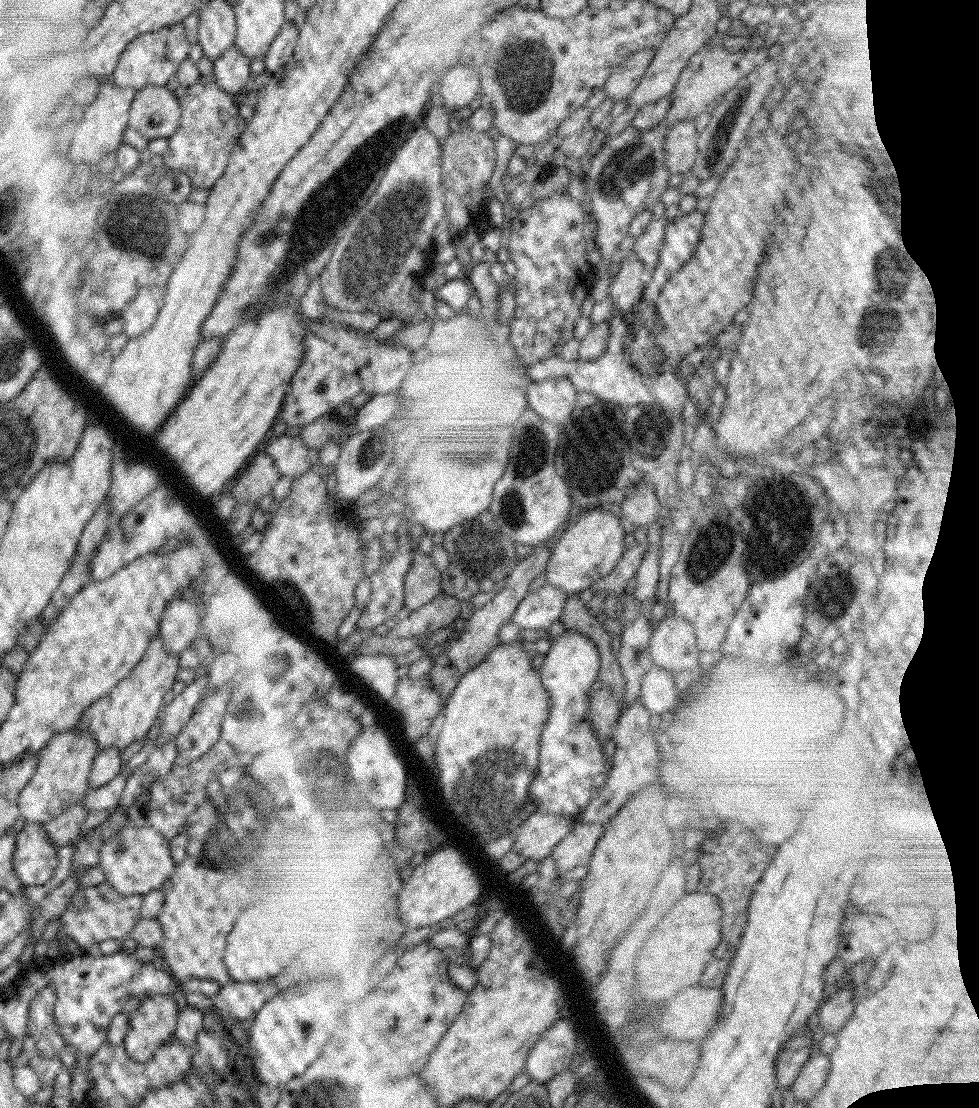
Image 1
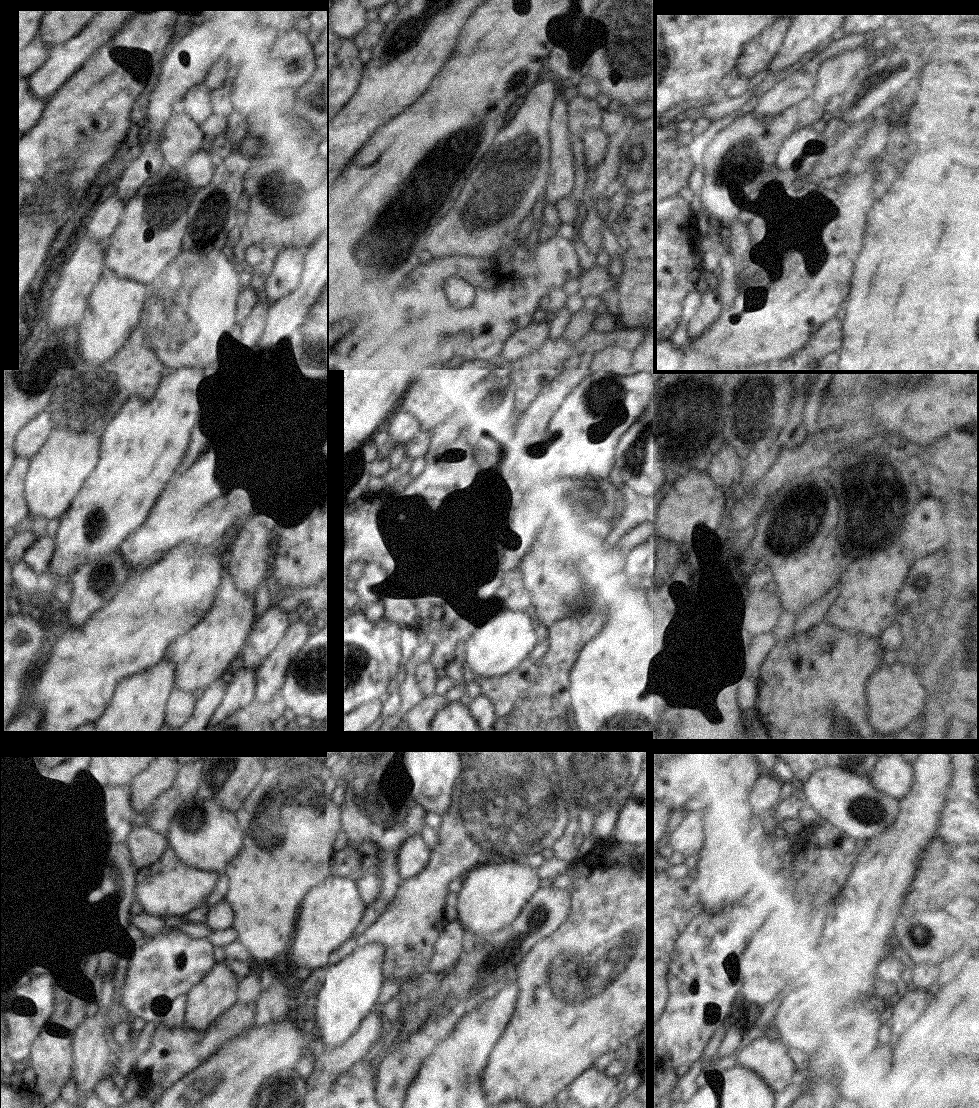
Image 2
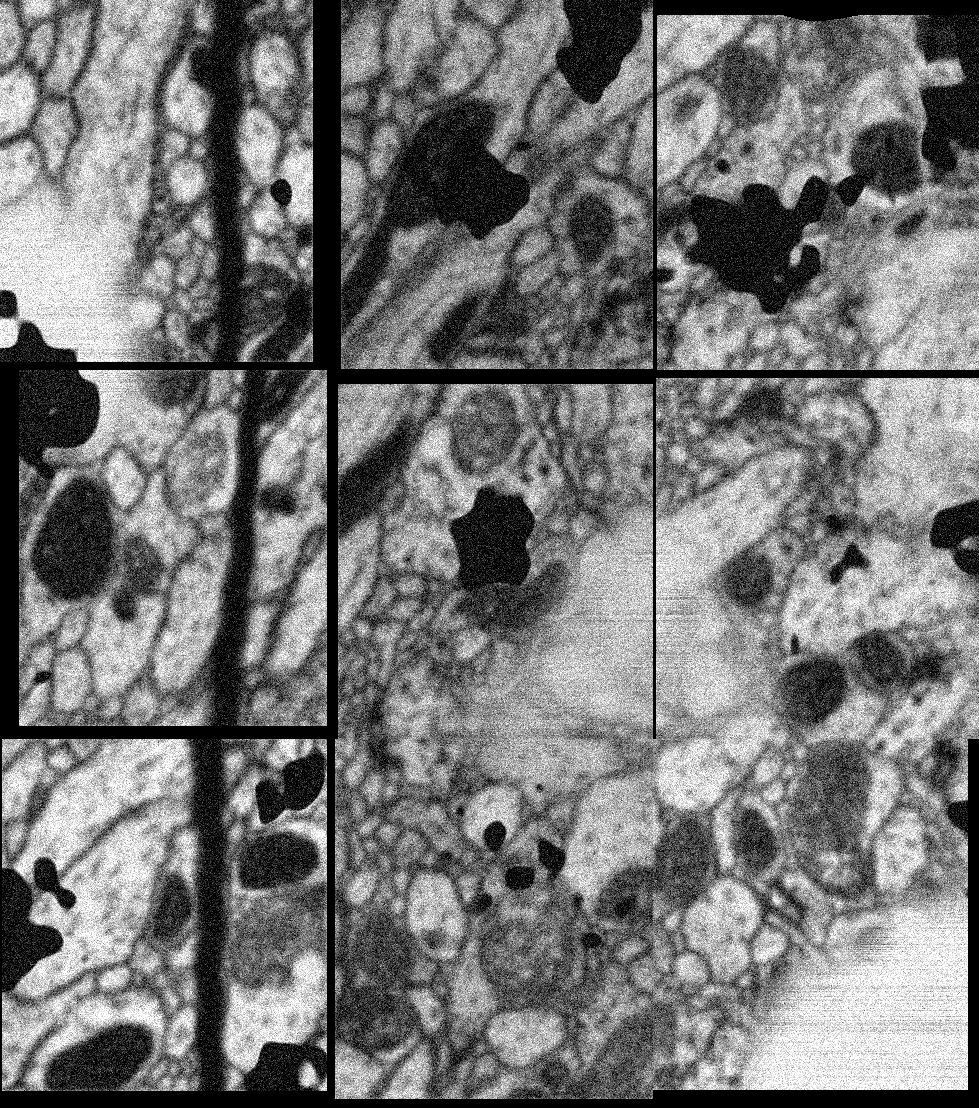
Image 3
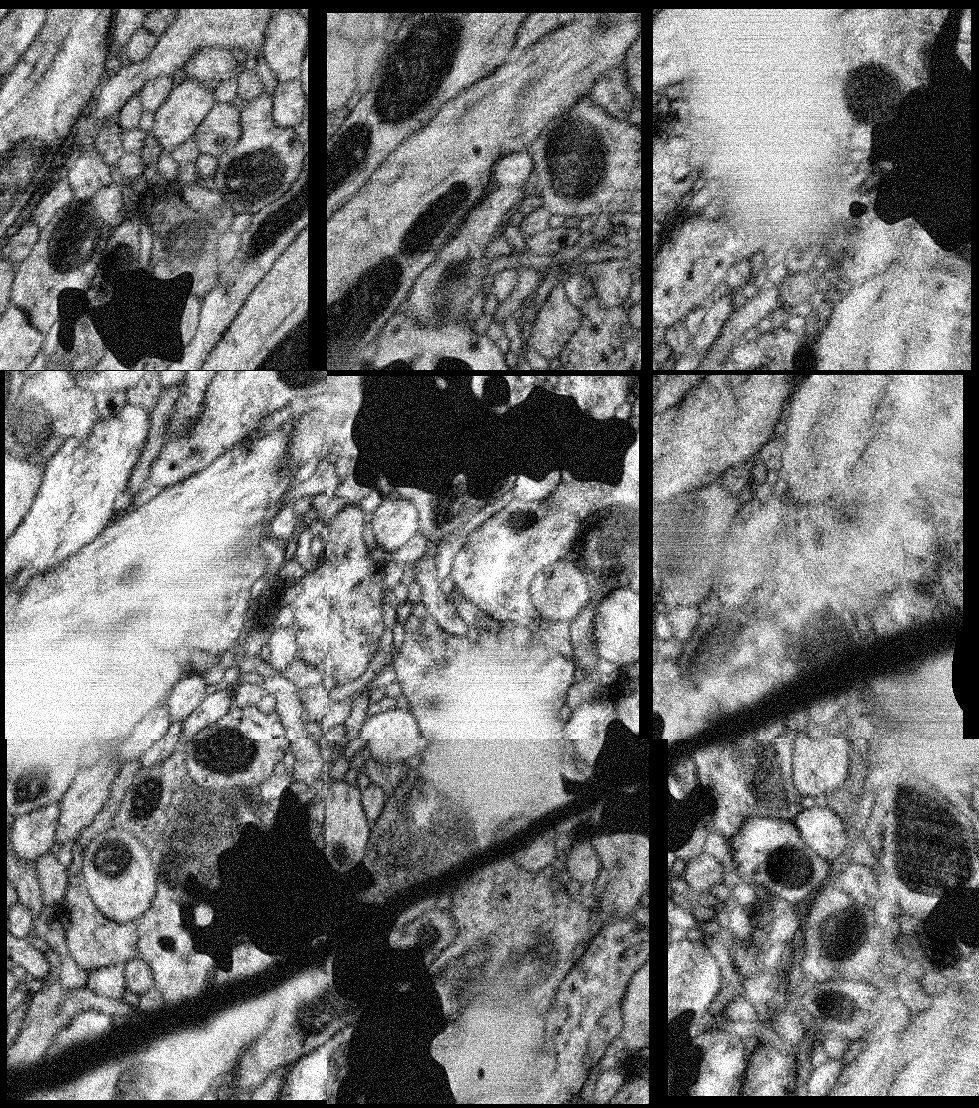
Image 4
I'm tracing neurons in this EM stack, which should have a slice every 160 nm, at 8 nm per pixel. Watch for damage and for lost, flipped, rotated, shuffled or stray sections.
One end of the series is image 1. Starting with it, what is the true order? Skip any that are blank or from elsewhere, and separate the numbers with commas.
1, 2, 4, 3

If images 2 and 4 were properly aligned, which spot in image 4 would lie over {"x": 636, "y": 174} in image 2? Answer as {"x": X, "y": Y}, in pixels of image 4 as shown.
{"x": 582, "y": 303}

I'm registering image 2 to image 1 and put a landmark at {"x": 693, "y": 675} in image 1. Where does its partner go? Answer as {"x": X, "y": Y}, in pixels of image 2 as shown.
{"x": 782, "y": 655}

